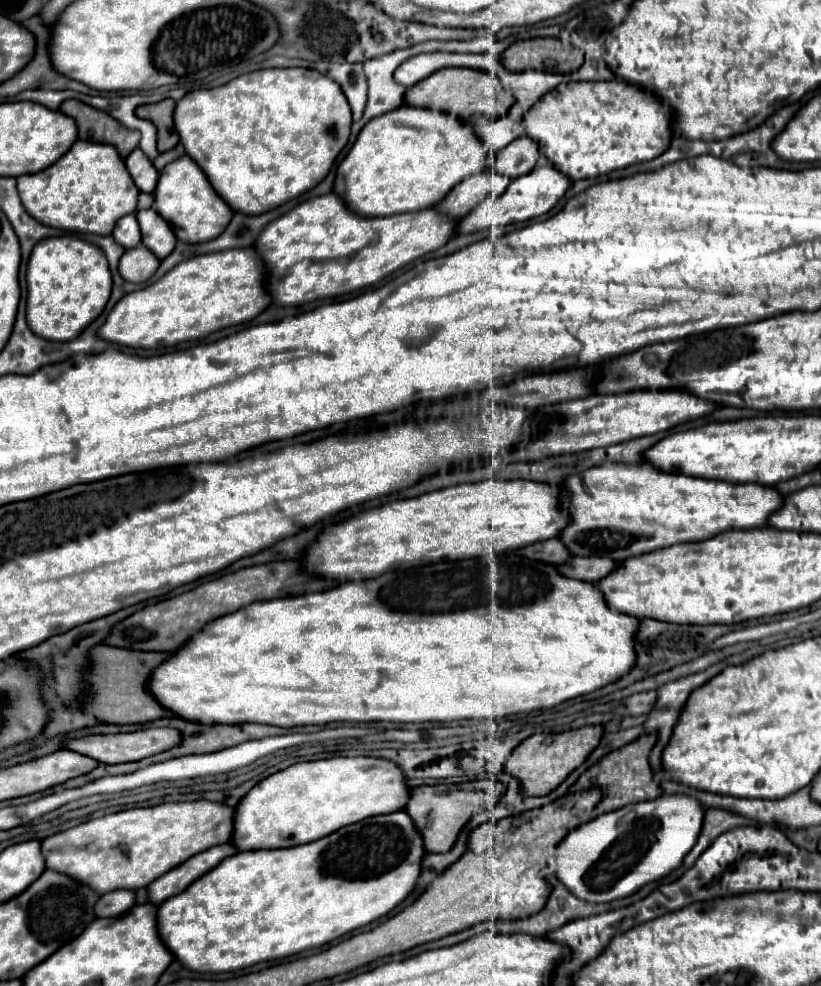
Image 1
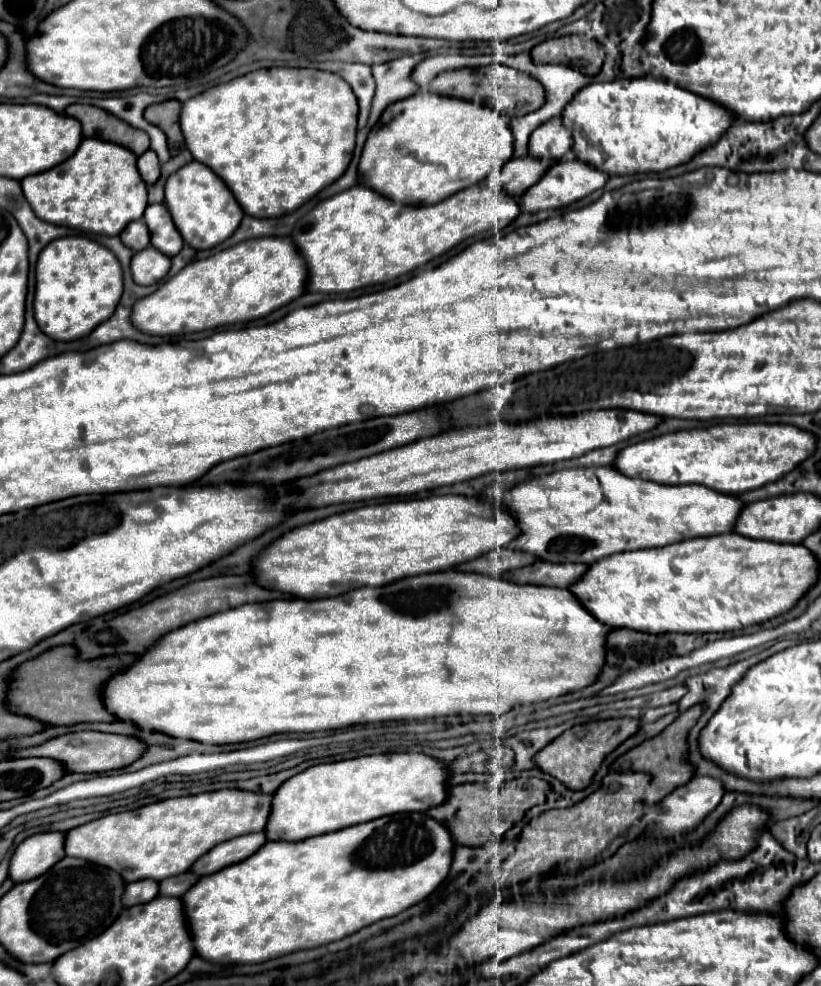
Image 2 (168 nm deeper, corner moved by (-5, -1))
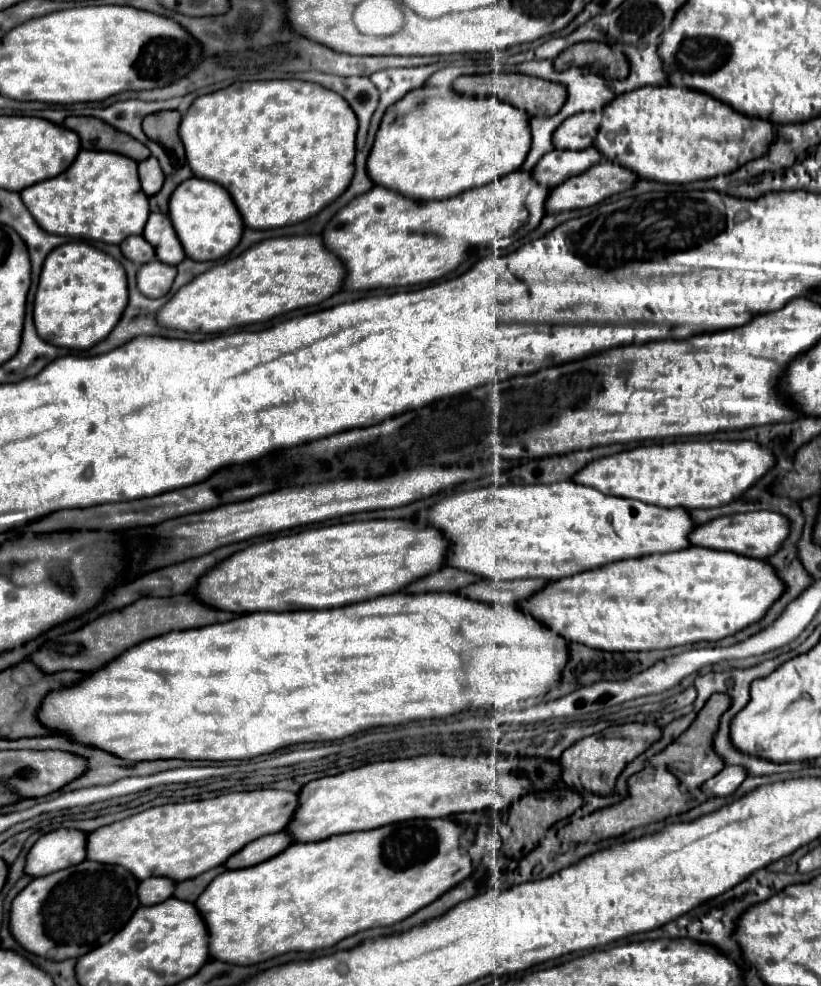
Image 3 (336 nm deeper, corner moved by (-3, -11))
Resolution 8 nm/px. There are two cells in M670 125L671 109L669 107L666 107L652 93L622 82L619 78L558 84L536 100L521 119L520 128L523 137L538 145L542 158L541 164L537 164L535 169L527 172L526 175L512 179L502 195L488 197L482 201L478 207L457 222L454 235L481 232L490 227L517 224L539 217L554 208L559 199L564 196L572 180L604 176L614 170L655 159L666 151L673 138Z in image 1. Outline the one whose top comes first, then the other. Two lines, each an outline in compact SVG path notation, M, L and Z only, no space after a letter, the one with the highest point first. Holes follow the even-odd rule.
M610 77L604 81L577 81L560 83L554 89L545 92L526 111L521 119L520 128L523 137L527 137L539 147L542 161L554 167L556 171L571 181L577 179L604 176L614 170L655 159L666 151L670 144L671 109L644 89Z
M542 161L541 164L537 164L535 169L527 172L526 175L512 179L502 195L488 197L473 211L470 211L468 215L459 220L454 235L460 236L481 232L490 229L490 227L517 224L539 217L554 208L559 199L564 196L570 184L571 180L568 177L556 171L549 163Z

